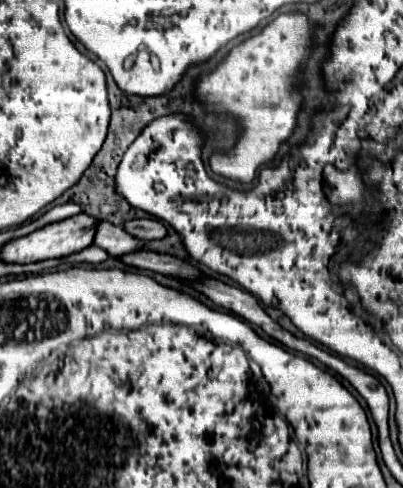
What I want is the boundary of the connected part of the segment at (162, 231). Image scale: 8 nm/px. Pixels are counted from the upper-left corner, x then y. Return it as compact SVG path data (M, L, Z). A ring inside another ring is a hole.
M134 219L134 221L126 221L122 227L128 235L140 241L154 241L166 235L166 227L158 219Z

